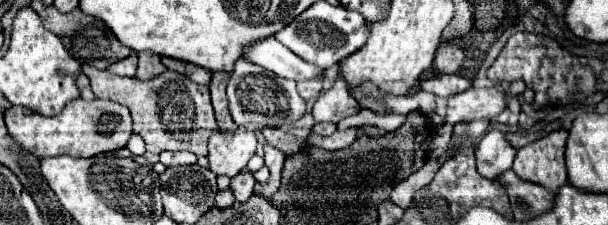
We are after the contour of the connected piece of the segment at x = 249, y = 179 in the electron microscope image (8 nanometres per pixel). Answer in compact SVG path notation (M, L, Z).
M239 173L237 177L231 179L231 189L233 189L233 195L237 201L247 201L251 195L253 195L253 187L255 187L255 177L253 173Z

